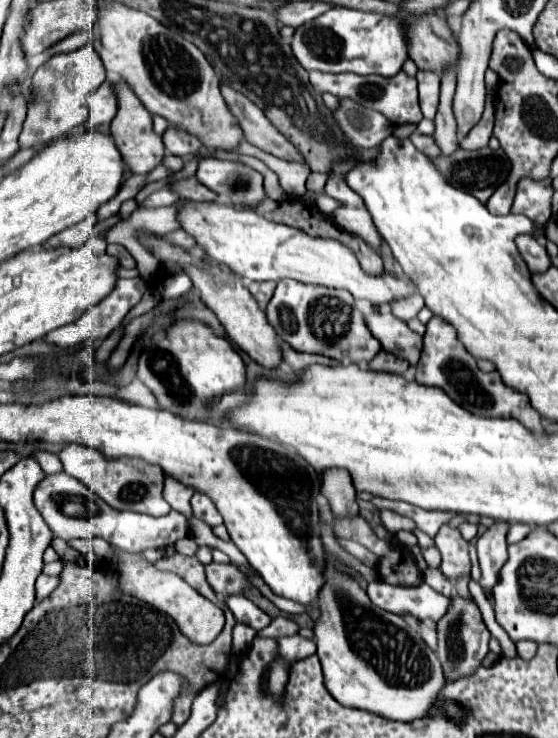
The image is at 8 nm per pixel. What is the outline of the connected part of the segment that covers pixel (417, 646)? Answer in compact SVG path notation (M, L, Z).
M328 567L328 585L320 591L320 621L316 623L314 627L314 635L316 635L316 645L318 645L318 657L320 657L320 663L322 663L322 671L324 671L324 685L330 689L330 693L342 703L342 705L348 705L348 707L356 707L356 709L368 709L380 717L386 717L386 719L394 719L394 721L414 721L414 719L420 719L424 717L424 713L436 703L436 697L438 697L438 691L442 689L444 685L444 677L440 673L440 663L436 661L436 655L434 655L434 661L432 661L432 649L422 641L422 637L418 635L416 627L408 625L400 615L394 615L394 613L388 613L376 605L370 603L366 591L362 591L358 587L356 581L352 581L348 575L342 575L338 573L334 567Z

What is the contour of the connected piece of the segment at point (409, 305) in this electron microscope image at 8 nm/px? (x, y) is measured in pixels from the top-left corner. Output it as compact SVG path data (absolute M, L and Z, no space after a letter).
M410 297L408 301L396 301L396 305L390 305L392 313L396 317L400 317L402 321L414 319L422 307L424 307L424 303L420 303L420 297Z

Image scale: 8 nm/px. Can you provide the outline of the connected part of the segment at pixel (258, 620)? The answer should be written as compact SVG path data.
M232 595L232 597L228 597L228 599L226 599L226 605L230 607L230 611L234 613L234 617L236 617L238 623L250 625L250 627L254 627L256 631L264 629L264 627L272 621L260 607L256 607L250 599L246 599L246 597L242 597L242 595Z

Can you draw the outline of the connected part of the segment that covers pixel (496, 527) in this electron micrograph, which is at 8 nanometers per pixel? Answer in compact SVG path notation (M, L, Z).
M494 523L476 543L478 549L478 561L482 569L482 579L480 587L486 595L490 595L492 587L498 583L500 569L504 567L504 561L508 559L506 553L506 533L508 533L508 523Z

